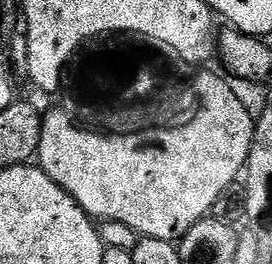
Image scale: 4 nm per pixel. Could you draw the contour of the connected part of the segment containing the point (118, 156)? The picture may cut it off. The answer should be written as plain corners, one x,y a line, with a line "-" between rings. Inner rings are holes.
201,77
197,93
205,97
205,109
201,117
189,125
189,129
161,131
147,129
135,133
121,133
121,141
101,141
101,137
85,137
69,125
65,113
44,114
41,122
41,142
37,148
36,160
51,180
63,191
77,200
84,213
98,222
118,221
127,223
141,237
154,237
176,242
184,233
191,231
195,223
213,212
213,204
230,184
242,176
251,151
255,117
241,102
236,88
226,89
214,77

